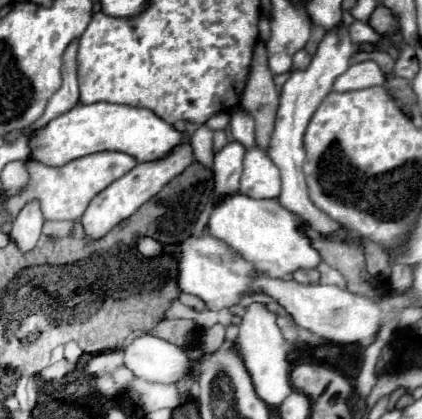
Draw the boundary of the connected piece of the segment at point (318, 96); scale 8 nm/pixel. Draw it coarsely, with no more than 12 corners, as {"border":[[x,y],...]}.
{"border":[[345,24],[321,38],[311,64],[283,86],[269,158],[279,204],[321,236],[343,226],[309,200],[303,134],[349,68]]}

